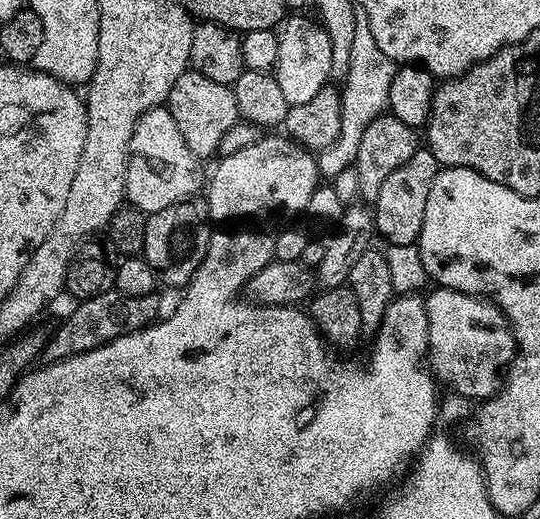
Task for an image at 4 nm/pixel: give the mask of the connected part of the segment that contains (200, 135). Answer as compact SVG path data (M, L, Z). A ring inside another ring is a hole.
M187 69L180 77L176 77L176 85L172 85L170 90L168 110L172 121L176 121L176 126L180 128L184 141L188 141L188 151L200 161L206 161L209 155L217 156L219 154L224 141L224 133L228 133L228 129L232 129L232 125L239 122L240 119L233 86L229 83L212 81L212 77L204 77L204 73L193 69Z

